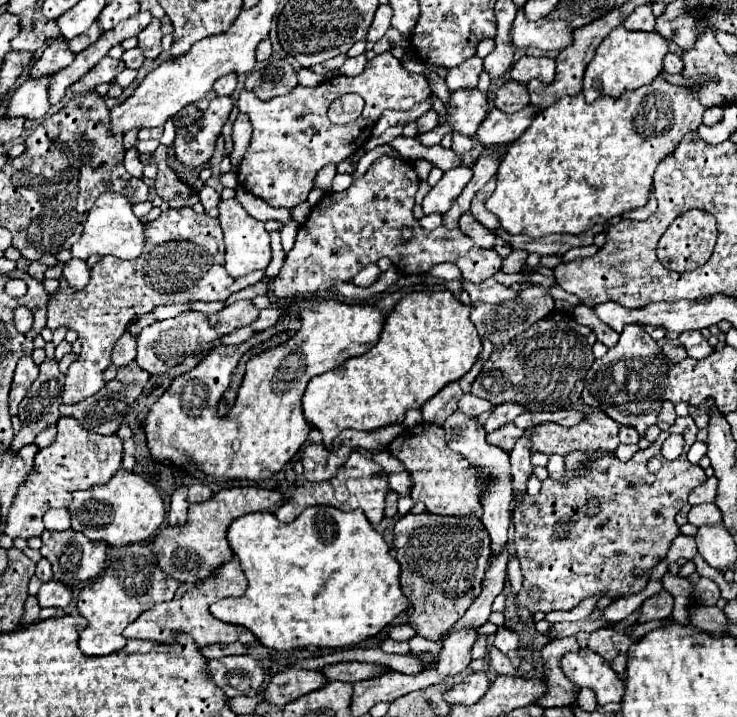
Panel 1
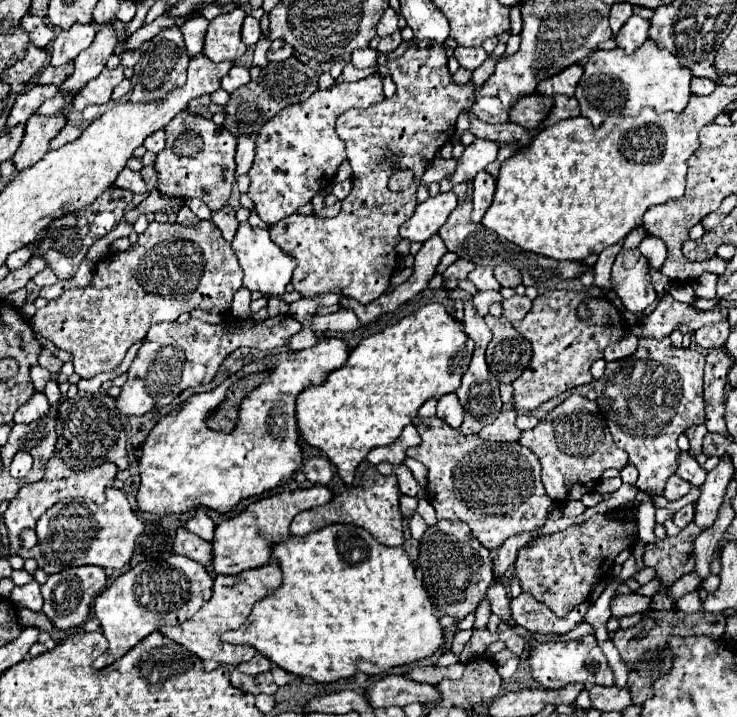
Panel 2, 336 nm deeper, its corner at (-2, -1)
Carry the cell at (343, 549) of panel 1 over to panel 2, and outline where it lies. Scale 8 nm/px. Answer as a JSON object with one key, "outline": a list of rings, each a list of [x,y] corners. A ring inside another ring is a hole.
{"outline":[[[332,524],[304,538],[290,536],[272,548],[272,556],[282,568],[282,586],[260,600],[238,630],[224,632],[224,642],[252,646],[282,670],[322,684],[348,680],[356,672],[368,676],[386,674],[394,666],[408,666],[432,656],[446,642],[444,628],[436,618],[436,608],[422,588],[422,580],[416,578],[406,550],[380,544],[376,538],[370,538],[370,532],[364,528]]]}

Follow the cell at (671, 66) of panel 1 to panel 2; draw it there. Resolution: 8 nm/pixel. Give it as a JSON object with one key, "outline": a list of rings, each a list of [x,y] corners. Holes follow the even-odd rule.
{"outline":[[[692,78],[692,92],[700,94],[700,96],[708,96],[712,94],[716,88],[716,84],[708,78]]]}

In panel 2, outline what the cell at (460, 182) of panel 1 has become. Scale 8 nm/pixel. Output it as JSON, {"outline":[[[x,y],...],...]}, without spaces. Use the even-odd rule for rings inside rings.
{"outline":[[[440,192],[434,198],[430,196],[426,202],[418,204],[410,220],[400,226],[400,238],[408,242],[426,242],[448,220],[456,204],[458,204],[458,198],[454,196],[454,192]]]}

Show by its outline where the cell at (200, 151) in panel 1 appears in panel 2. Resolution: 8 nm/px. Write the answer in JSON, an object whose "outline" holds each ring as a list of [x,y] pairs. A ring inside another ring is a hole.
{"outline":[[[180,112],[166,126],[166,148],[156,156],[158,192],[172,198],[200,198],[212,212],[222,210],[234,184],[234,152],[238,140],[222,126],[202,116]]]}

